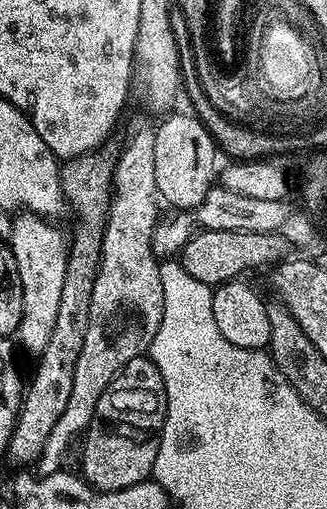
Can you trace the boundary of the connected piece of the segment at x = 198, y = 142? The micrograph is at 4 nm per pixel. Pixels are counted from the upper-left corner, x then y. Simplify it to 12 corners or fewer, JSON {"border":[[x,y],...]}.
{"border":[[194,114],[156,126],[160,200],[194,209],[216,186],[217,148]]}

